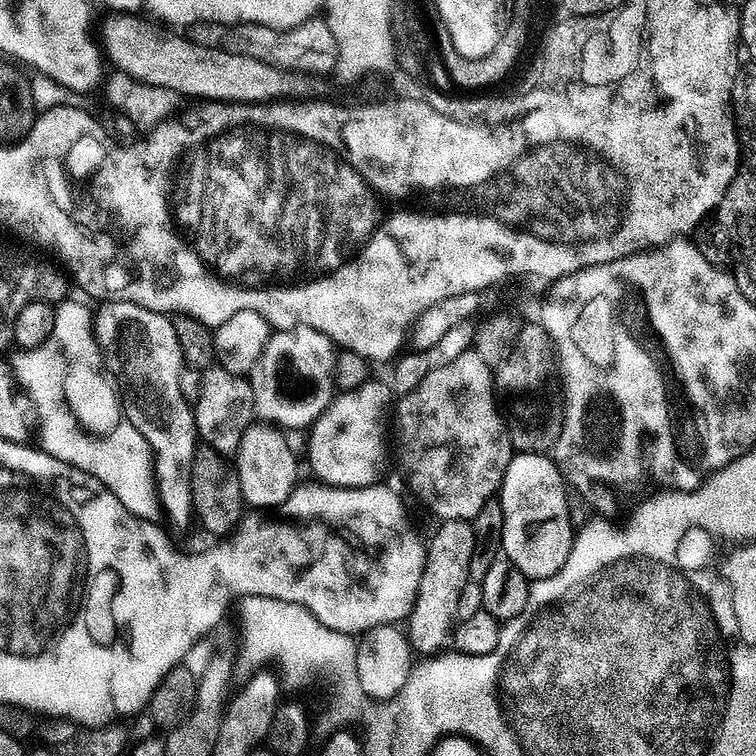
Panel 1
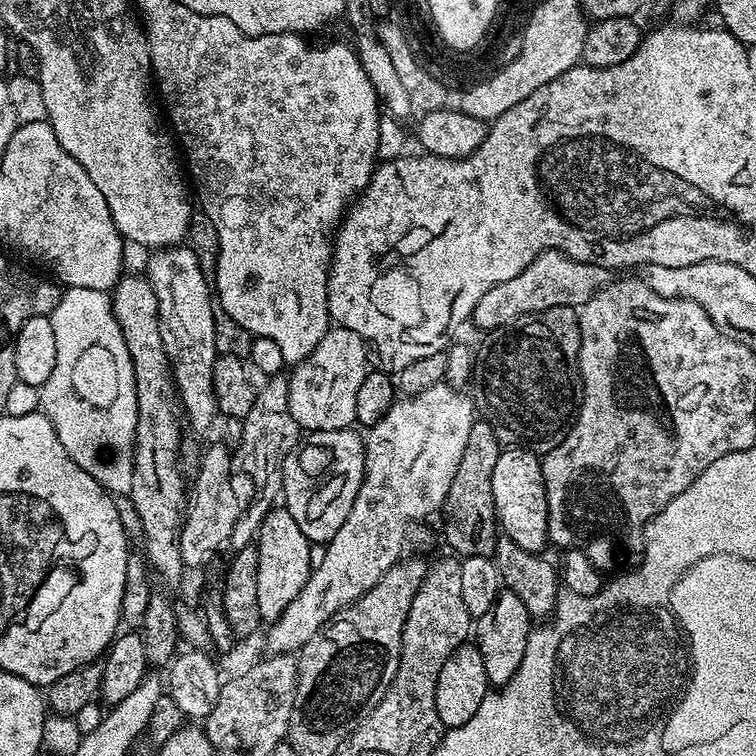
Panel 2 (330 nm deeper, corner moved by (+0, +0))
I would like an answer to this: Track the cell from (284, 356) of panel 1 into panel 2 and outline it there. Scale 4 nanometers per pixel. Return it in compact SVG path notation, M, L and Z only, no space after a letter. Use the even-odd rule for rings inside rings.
M339 326L329 327L328 333L314 346L314 350L301 364L291 369L287 377L289 410L294 422L308 432L351 428L356 424L354 405L362 378L370 371L370 352L363 338Z

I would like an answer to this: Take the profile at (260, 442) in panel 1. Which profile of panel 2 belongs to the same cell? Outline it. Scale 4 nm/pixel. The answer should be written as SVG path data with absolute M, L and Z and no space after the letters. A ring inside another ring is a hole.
M283 506L269 507L264 513L254 546L258 550L258 610L261 621L271 622L284 613L286 606L298 598L302 586L306 586L308 575L314 567L314 548L306 534L302 534L298 522L294 522L290 510Z

